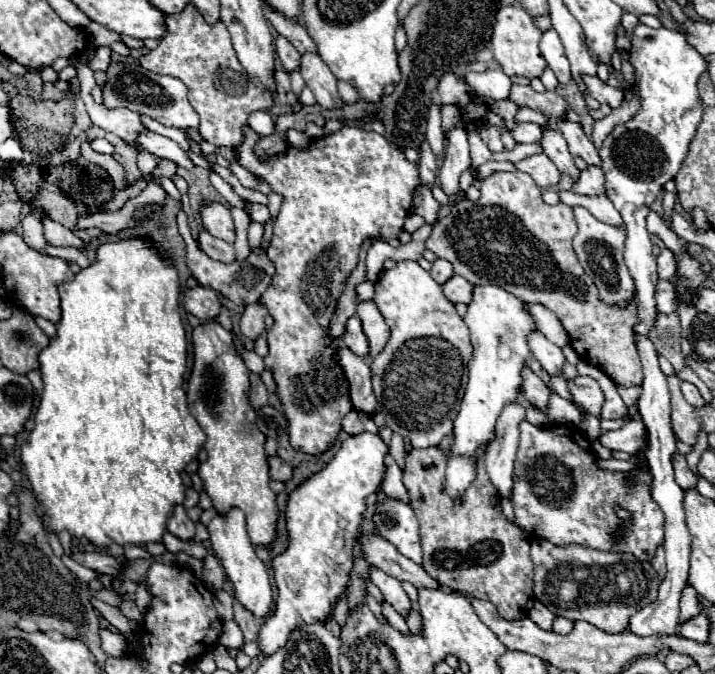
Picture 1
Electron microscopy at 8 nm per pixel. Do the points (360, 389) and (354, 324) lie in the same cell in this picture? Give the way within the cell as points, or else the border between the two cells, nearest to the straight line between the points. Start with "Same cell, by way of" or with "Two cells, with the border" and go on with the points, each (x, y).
Two cells, with the border (342, 344), (346, 346), (346, 348), (349, 348), (350, 352), (355, 353), (355, 355), (358, 355), (359, 357), (369, 358)

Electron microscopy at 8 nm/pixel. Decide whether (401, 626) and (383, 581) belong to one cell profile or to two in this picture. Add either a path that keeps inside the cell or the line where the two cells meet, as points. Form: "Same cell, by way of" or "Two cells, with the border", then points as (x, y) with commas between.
Two cells, with the border (386, 602), (390, 603), (404, 618), (406, 618)

